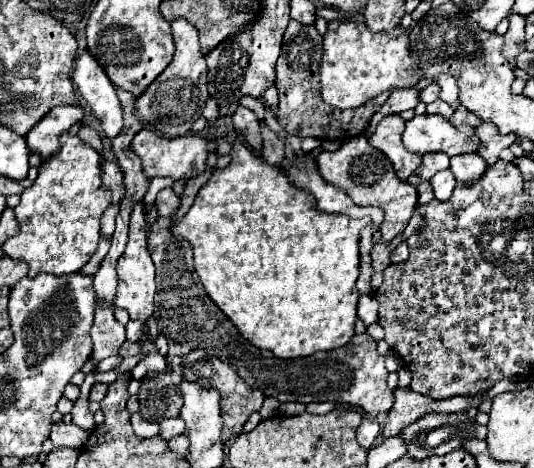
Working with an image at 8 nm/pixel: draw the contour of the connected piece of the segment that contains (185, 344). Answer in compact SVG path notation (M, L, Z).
M158 218L148 236L148 250L156 264L156 310L154 318L158 330L168 338L168 356L184 356L192 350L206 350L228 364L234 364L242 380L252 388L272 396L280 402L340 402L362 408L370 416L388 412L394 402L394 394L388 388L388 370L384 366L384 356L376 352L376 342L368 334L354 336L348 346L316 352L308 358L280 360L262 358L258 348L248 344L236 330L236 326L218 310L218 306L208 298L196 270L192 264L192 248L186 242L178 242L172 234L172 220Z

